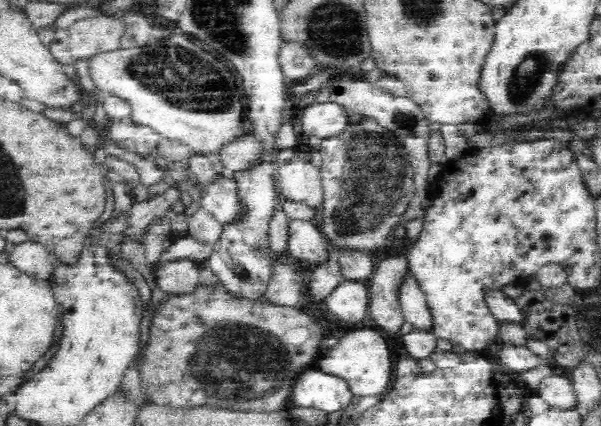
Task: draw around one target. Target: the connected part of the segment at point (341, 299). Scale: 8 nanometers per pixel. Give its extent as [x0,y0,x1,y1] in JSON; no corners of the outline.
[326,280,369,323]

